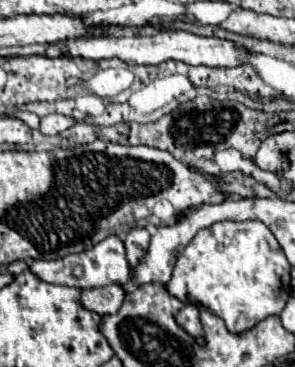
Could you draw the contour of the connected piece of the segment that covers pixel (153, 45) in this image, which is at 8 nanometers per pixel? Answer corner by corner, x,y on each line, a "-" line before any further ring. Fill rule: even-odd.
157,31
153,35
135,35
135,37
81,37
65,41
67,49
61,49
61,45
51,45
45,49
47,57
87,57
93,61
111,59
117,57
125,63
137,63
137,65
157,65
163,61
183,61
189,65
211,65
211,67
239,67
247,61
249,51
245,47
239,47
237,43
231,43
229,39
219,37
201,37
187,31

